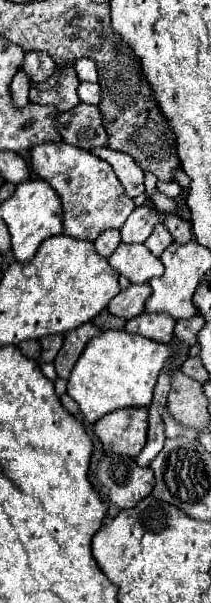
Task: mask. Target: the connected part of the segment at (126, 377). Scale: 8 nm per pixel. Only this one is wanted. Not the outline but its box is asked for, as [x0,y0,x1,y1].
[68,331,174,423]

